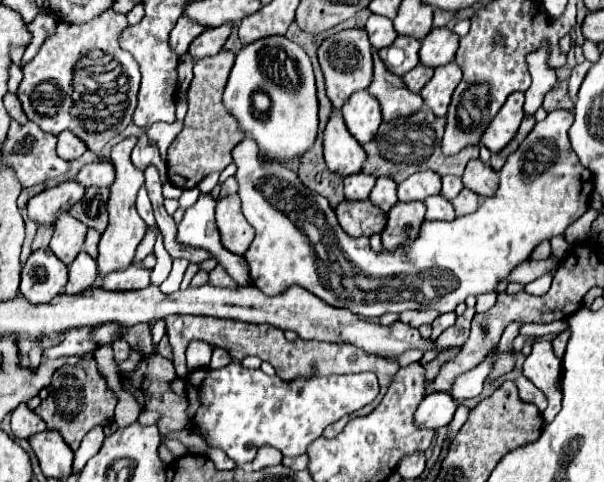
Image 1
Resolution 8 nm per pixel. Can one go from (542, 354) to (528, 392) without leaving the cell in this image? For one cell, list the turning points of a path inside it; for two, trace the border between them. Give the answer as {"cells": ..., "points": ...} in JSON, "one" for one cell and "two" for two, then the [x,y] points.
{"cells":"two","points":[[523,376],[527,377],[527,379],[530,379],[547,396],[548,405],[547,408],[542,412]]}

